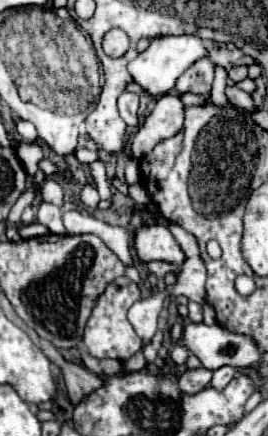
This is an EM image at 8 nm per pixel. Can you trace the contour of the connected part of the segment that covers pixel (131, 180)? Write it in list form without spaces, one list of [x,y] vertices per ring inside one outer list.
[[[134,158],[126,164],[126,168],[124,168],[124,178],[126,178],[126,184],[128,184],[128,186],[132,186],[132,184],[136,184],[136,182],[140,180],[140,174],[138,174],[138,162],[136,162]]]

